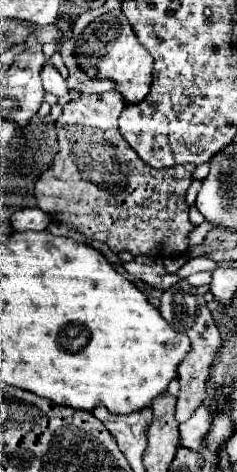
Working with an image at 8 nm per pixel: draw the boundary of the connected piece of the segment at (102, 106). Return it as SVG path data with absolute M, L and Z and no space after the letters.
M116 90L104 94L82 94L80 98L64 106L62 116L56 120L58 152L46 172L36 180L36 200L38 208L50 214L52 220L72 224L88 240L100 240L110 246L112 252L128 250L134 256L170 258L182 256L190 250L188 236L194 224L188 218L186 190L194 180L194 164L172 166L164 170L154 170L138 158L138 154L126 144L118 131L118 119L124 108L122 96Z

